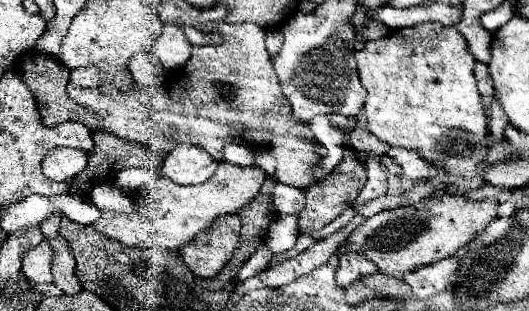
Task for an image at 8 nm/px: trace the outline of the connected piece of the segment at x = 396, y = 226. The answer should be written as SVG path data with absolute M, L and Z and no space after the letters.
M438 193L420 201L416 207L400 207L392 211L382 211L370 219L366 219L360 227L356 227L348 239L342 243L340 251L352 251L368 257L376 263L378 271L396 279L402 279L406 273L432 265L440 259L456 255L464 249L476 233L482 233L486 225L496 217L498 203L494 199L484 201L468 201L458 195L442 195Z

